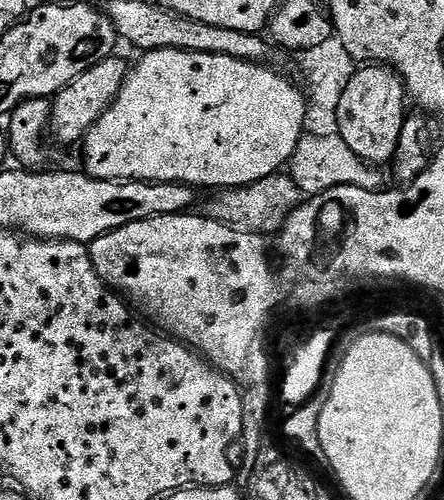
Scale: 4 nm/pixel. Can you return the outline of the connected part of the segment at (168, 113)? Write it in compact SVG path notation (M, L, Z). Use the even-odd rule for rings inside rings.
M158 48L156 51L145 51L129 70L122 89L116 100L102 113L102 117L91 127L82 140L84 147L83 170L93 179L114 179L117 181L131 181L134 183L185 183L187 187L203 189L203 187L248 187L254 181L262 181L266 177L277 174L287 168L292 161L292 154L298 149L301 139L306 132L304 122L309 104L306 102L305 92L291 87L280 75L275 75L268 65L248 63L236 60L234 57L211 55L206 52L179 51L176 48Z

